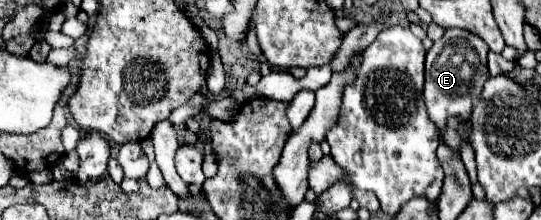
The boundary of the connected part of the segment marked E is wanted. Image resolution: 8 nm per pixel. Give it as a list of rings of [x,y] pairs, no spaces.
[[[448,28],[440,40],[436,40],[426,56],[426,84],[424,84],[424,102],[430,118],[442,132],[446,120],[450,116],[470,118],[474,102],[478,102],[482,88],[488,80],[488,64],[486,64],[488,46],[478,38],[478,34],[470,34],[468,30]]]

